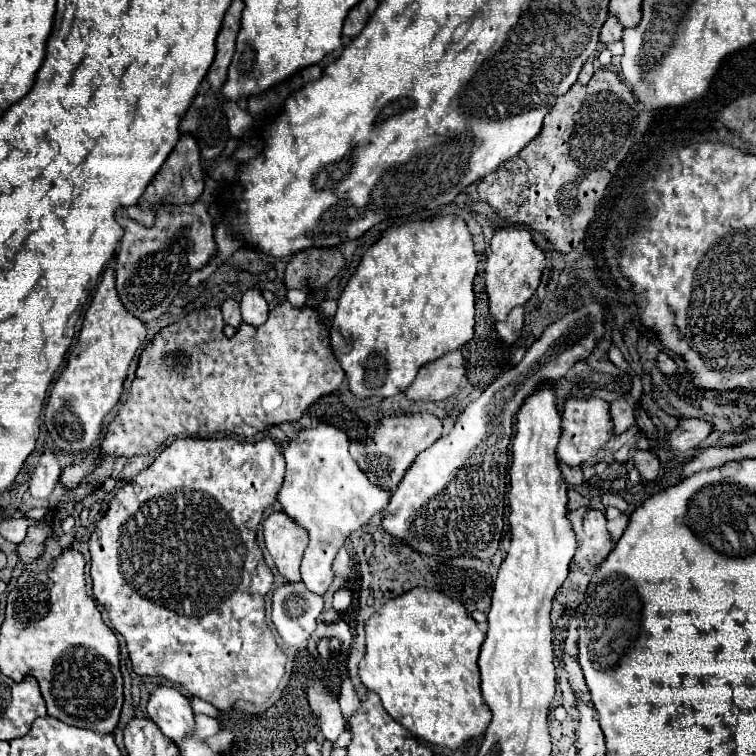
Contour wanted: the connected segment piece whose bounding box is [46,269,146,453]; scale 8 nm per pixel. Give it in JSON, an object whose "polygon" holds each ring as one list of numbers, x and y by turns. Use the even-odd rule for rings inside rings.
{"polygon":[[106,269,84,315,78,343,68,357,66,369,50,389,46,405,46,427,58,449,66,453,78,453,94,445,104,417,120,399,128,365,138,347,142,349,144,343,146,329,142,321,126,311,114,287,114,271]]}

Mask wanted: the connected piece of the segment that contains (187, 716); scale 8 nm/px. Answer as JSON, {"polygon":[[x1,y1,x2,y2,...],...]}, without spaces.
{"polygon":[[160,685,150,695,146,711,150,719,162,729,162,733,174,741,178,741,178,737,186,737,186,733,194,729,190,701,176,687]]}

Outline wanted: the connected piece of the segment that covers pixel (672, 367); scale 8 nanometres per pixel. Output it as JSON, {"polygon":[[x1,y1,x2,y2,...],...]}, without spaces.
{"polygon":[[658,353,658,355,656,355,656,367,658,367,664,375,674,375,674,371,676,371,676,363,674,363,666,353]]}

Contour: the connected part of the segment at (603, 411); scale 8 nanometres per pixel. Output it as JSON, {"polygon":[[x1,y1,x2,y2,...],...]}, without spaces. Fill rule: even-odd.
{"polygon":[[570,397,564,403,562,411,562,435,556,447,558,459,568,465,580,465,596,455,604,443,614,436,613,422,610,415,610,403,599,398,581,399]]}

